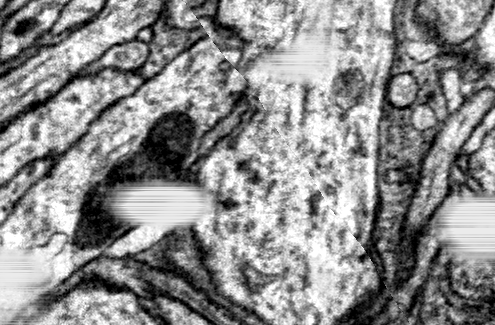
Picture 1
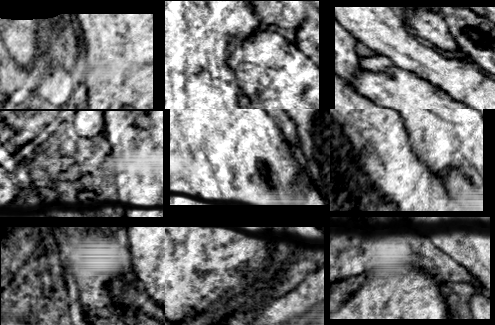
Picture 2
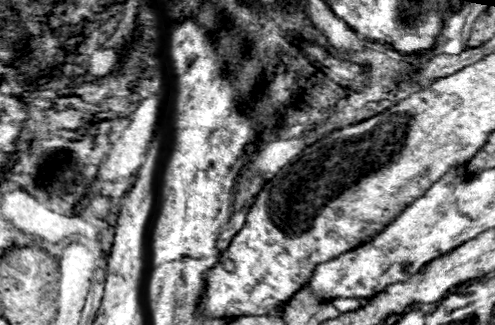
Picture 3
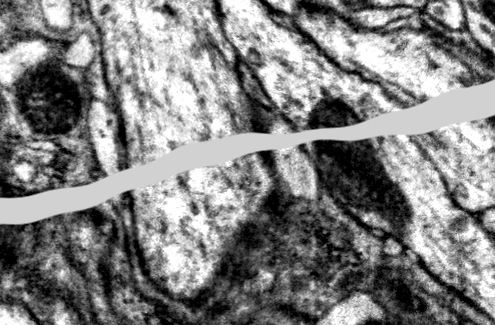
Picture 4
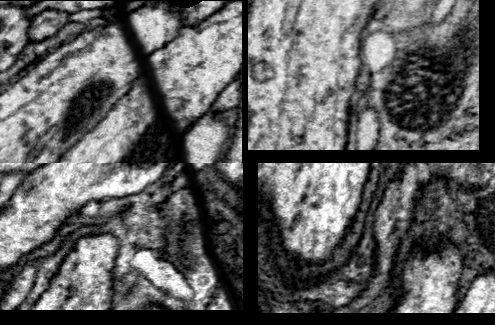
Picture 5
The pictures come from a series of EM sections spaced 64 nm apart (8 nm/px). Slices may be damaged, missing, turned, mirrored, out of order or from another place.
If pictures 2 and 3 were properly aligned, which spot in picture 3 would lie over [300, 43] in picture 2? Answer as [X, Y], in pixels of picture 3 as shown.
[292, 300]

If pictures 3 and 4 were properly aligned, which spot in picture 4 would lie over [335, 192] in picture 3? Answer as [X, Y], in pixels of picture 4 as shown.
[373, 159]

